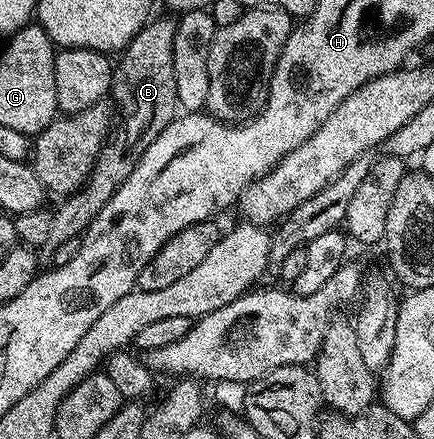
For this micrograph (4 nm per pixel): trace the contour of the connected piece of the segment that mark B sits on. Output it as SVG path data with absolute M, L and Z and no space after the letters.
M173 16L157 17L147 21L144 28L130 40L130 44L121 50L119 57L122 58L114 65L112 97L116 102L117 112L118 109L122 112L122 122L119 125L117 122L112 136L102 146L88 179L75 193L63 196L62 206L53 210L52 227L48 230L44 243L36 249L39 262L53 262L56 247L60 247L60 243L68 243L68 239L73 237L81 238L92 219L100 215L104 203L108 203L108 199L112 199L124 179L128 179L143 151L154 142L156 135L160 135L160 131L164 131L164 127L168 127L168 123L179 116L180 82L176 79L173 66L173 37L178 23Z

